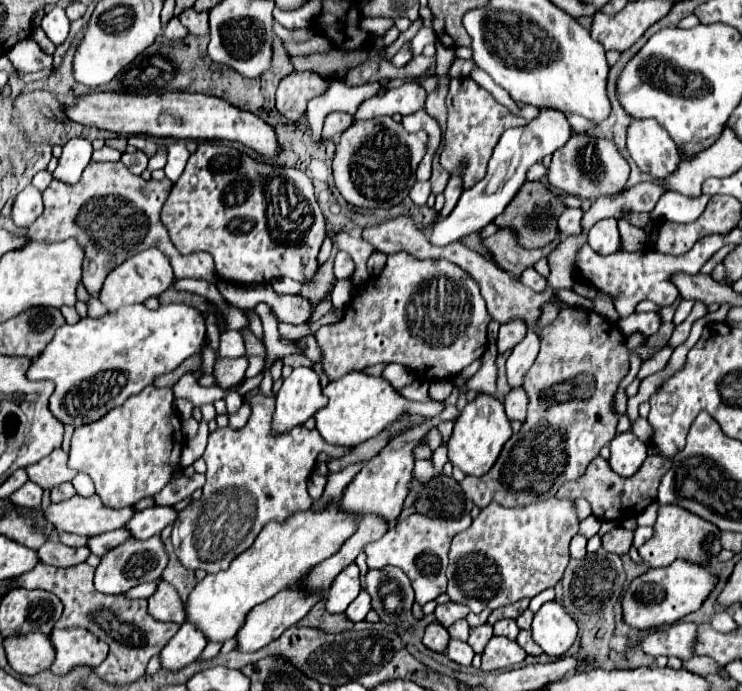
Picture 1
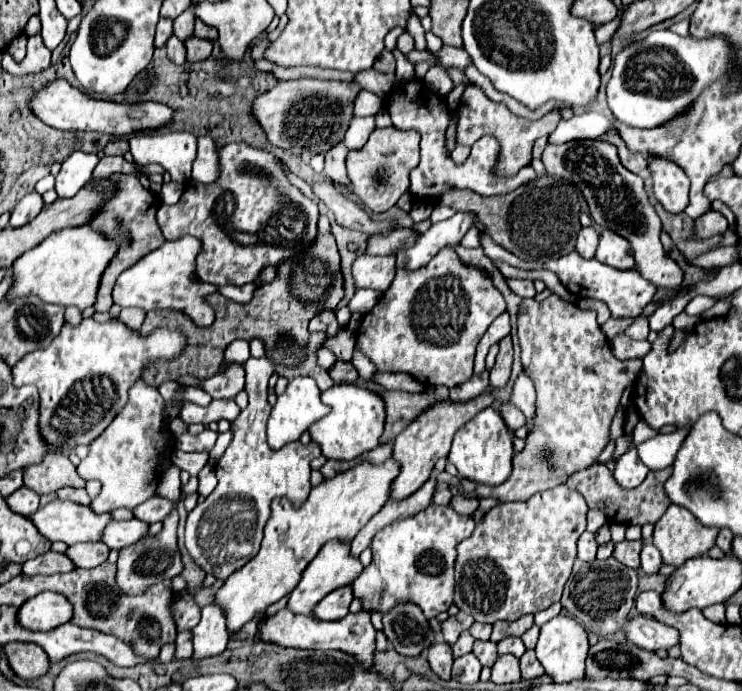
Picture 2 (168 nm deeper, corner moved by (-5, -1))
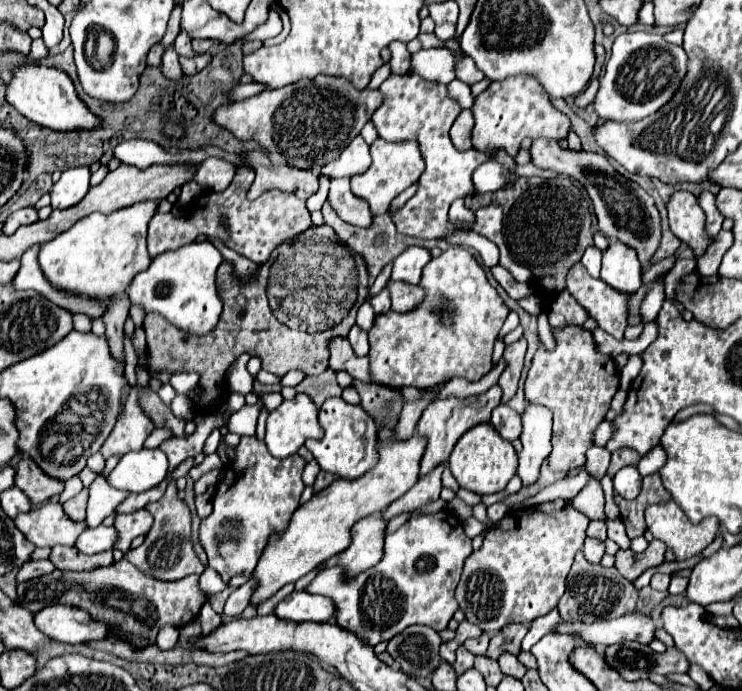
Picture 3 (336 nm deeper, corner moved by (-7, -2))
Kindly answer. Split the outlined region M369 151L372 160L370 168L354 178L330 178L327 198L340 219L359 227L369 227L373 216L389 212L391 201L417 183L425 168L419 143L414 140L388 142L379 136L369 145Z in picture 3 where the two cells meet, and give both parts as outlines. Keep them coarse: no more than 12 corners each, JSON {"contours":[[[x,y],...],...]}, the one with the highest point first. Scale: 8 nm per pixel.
{"contours":[[[419,143],[369,145],[372,163],[351,178],[351,191],[373,216],[418,182]],[[350,177],[330,178],[327,201],[340,219],[370,226],[367,201]]]}

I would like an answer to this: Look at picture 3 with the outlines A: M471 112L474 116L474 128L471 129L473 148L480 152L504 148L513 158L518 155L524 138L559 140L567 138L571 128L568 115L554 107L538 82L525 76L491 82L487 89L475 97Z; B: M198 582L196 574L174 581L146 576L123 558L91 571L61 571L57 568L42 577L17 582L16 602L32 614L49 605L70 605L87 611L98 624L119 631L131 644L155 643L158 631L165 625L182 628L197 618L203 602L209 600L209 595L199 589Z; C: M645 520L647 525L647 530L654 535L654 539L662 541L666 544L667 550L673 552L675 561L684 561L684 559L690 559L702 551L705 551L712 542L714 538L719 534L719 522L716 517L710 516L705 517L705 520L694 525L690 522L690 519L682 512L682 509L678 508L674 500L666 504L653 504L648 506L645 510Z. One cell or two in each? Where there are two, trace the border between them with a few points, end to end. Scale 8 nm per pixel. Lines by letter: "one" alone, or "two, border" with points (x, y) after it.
A: one
B: one
C: one

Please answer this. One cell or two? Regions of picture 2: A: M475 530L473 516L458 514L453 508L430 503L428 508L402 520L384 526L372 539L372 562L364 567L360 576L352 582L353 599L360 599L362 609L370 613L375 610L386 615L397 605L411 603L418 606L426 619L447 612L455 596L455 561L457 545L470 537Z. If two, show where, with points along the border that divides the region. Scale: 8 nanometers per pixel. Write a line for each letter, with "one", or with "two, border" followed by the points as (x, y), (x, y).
A: one

